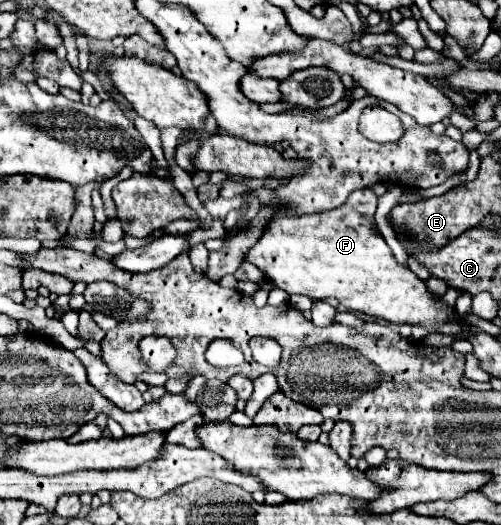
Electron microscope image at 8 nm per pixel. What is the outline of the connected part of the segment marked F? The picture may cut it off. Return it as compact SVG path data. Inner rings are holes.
M259 187L247 195L247 199L241 207L243 213L249 211L249 205L253 199L261 201L261 209L271 207L273 217L267 221L267 225L263 227L263 235L249 249L249 253L245 255L243 261L249 261L255 267L259 267L275 287L283 289L289 295L297 293L297 295L307 295L311 299L335 297L341 301L343 307L351 309L353 313L381 317L381 319L387 319L391 323L413 323L413 325L421 323L421 325L427 325L431 333L461 335L465 331L463 323L451 323L457 317L457 313L453 309L447 309L437 297L433 297L427 291L425 283L413 271L409 271L409 267L399 265L395 261L391 249L383 241L383 237L373 229L373 215L375 215L377 199L375 199L375 193L371 189L353 191L349 195L349 199L335 209L307 213L307 215L297 215L293 207L277 203L279 199L277 199L275 191L267 189L267 187Z

